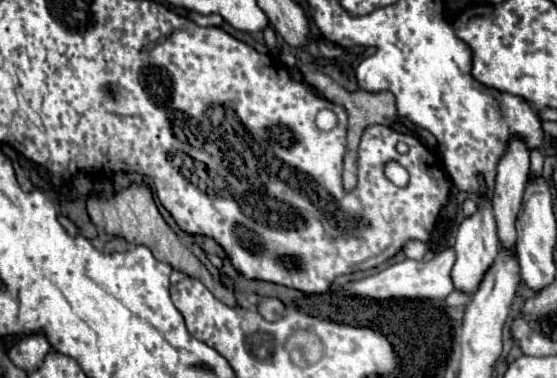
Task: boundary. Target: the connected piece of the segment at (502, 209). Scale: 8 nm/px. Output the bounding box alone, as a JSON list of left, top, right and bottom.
[493,139,529,249]

